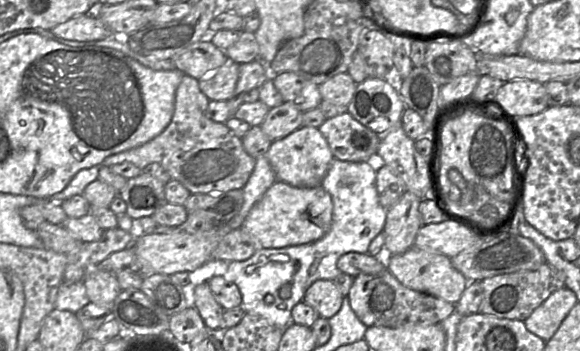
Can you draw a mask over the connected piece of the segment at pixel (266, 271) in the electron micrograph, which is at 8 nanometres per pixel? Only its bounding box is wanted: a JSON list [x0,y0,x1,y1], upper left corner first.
[223,158,387,329]

